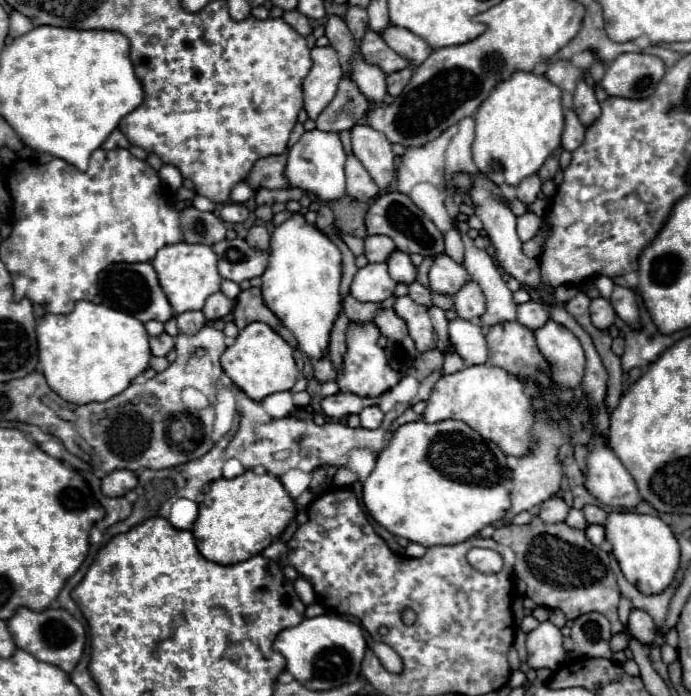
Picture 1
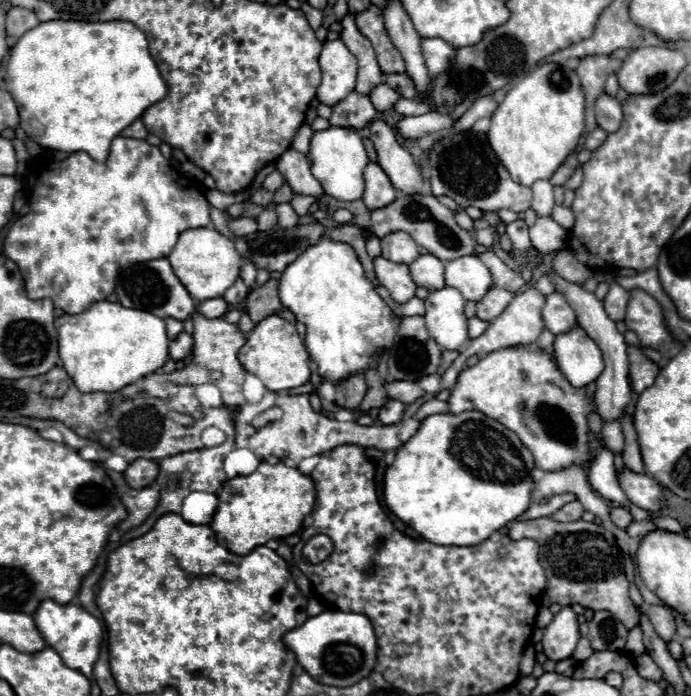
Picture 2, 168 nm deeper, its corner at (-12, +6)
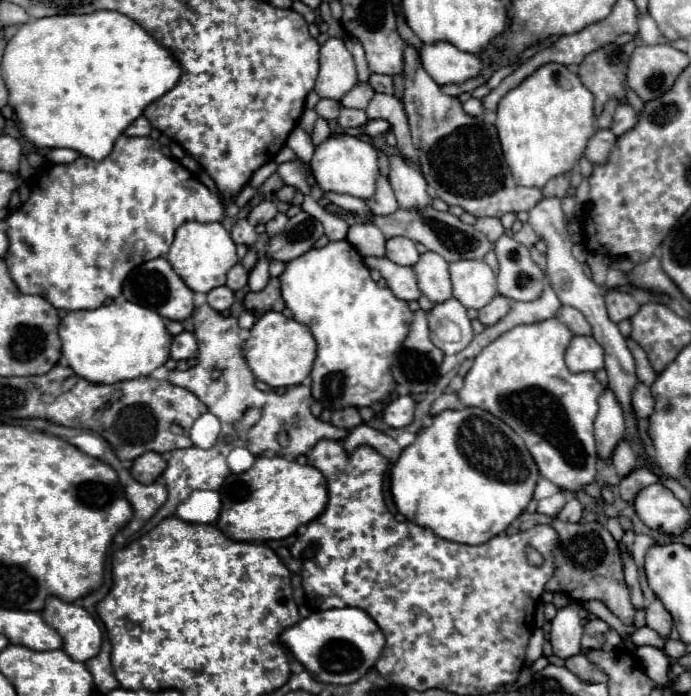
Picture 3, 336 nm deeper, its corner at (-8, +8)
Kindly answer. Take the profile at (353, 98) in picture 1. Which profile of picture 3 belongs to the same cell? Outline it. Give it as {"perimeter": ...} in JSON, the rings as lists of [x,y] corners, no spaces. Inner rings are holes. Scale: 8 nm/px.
{"perimeter":[[[342,107],[340,115],[338,115],[338,125],[342,129],[352,129],[352,127],[362,127],[368,121],[366,113],[362,109],[350,109],[350,107]]]}

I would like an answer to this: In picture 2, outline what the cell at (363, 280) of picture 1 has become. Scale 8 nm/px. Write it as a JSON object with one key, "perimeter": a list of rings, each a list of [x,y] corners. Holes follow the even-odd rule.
{"perimeter":[[[384,257],[374,259],[374,271],[380,281],[390,291],[390,297],[396,303],[406,303],[416,293],[416,283],[410,277],[408,265],[396,265],[394,261],[388,261]]]}

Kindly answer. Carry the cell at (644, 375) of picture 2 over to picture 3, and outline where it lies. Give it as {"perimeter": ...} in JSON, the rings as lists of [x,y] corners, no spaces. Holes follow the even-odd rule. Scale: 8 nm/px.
{"perimeter":[[[638,383],[638,387],[632,393],[632,407],[636,417],[648,417],[654,409],[654,399],[650,389],[644,383]]]}

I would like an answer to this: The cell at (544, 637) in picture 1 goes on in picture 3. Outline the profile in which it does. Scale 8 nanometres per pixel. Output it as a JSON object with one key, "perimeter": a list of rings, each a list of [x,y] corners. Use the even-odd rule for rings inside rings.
{"perimeter":[[[570,603],[562,609],[558,609],[556,617],[552,619],[550,627],[550,643],[554,649],[554,655],[560,659],[568,659],[572,655],[580,653],[580,637],[582,637],[582,625],[580,625],[580,603]]]}

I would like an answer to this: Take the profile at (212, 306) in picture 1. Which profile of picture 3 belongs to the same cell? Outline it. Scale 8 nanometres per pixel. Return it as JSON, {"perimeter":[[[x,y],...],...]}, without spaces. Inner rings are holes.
{"perimeter":[[[238,263],[234,265],[230,271],[228,271],[228,281],[226,281],[226,287],[232,289],[232,291],[240,291],[244,289],[248,283],[248,271]]]}

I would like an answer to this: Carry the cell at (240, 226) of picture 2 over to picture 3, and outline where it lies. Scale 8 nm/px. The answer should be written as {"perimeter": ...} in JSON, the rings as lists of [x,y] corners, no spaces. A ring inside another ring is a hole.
{"perimeter":[[[238,219],[236,223],[234,223],[234,227],[232,227],[232,231],[230,231],[230,235],[232,235],[232,241],[236,243],[236,245],[240,245],[240,243],[244,243],[244,245],[254,245],[254,241],[256,241],[256,231],[254,231],[254,227],[248,223],[248,219]]]}

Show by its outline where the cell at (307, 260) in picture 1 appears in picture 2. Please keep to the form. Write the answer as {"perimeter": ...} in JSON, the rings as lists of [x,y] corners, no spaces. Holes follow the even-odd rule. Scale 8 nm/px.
{"perimeter":[[[322,237],[316,245],[308,247],[292,265],[288,265],[288,269],[284,269],[284,273],[282,273],[282,277],[280,277],[280,301],[282,301],[282,305],[284,305],[286,309],[290,309],[290,311],[296,315],[296,319],[298,319],[300,323],[306,325],[306,339],[304,339],[304,341],[306,341],[308,353],[310,353],[310,357],[316,361],[320,377],[322,377],[324,381],[330,381],[330,383],[338,383],[338,381],[344,381],[344,379],[356,375],[356,373],[366,373],[368,369],[376,369],[376,367],[380,365],[380,361],[382,361],[382,355],[392,347],[394,337],[396,337],[398,327],[400,327],[400,321],[402,321],[402,317],[396,315],[394,309],[376,293],[376,287],[374,287],[374,283],[364,275],[364,267],[362,267],[362,263],[358,261],[354,249],[352,249],[350,245],[346,245],[346,243],[334,243],[334,241],[330,241],[328,237]]]}

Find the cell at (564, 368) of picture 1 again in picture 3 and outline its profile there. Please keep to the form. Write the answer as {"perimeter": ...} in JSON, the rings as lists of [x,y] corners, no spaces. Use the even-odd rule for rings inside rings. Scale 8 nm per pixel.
{"perimeter":[[[574,335],[570,339],[568,351],[564,353],[564,359],[572,373],[598,371],[604,367],[604,349],[590,335]]]}

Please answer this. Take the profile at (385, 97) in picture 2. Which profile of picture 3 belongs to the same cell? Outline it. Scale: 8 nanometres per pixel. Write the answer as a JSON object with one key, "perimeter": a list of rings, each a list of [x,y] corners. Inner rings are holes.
{"perimeter":[[[376,93],[370,101],[370,105],[366,107],[366,115],[368,119],[386,119],[392,123],[392,131],[398,139],[398,151],[404,159],[418,163],[418,155],[416,149],[412,145],[412,137],[410,137],[410,127],[408,127],[408,119],[402,107],[402,101],[394,95],[384,95],[384,93]]]}

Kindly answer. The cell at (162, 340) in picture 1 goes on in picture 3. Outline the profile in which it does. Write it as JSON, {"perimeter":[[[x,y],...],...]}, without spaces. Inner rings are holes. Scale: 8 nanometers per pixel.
{"perimeter":[[[182,331],[180,335],[174,337],[170,355],[172,355],[172,359],[176,359],[176,361],[180,361],[180,359],[190,359],[190,357],[196,355],[196,349],[198,349],[198,347],[196,347],[194,335],[188,333],[188,331]]]}

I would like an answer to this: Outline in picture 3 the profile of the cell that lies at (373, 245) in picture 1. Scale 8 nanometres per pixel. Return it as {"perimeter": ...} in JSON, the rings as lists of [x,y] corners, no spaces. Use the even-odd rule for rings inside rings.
{"perimeter":[[[392,237],[386,241],[386,257],[396,265],[414,265],[420,253],[408,237]]]}

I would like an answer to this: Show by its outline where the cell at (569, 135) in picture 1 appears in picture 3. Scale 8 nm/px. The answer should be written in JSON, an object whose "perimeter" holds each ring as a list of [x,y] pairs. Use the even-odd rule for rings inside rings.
{"perimeter":[[[598,129],[588,141],[584,155],[590,159],[590,163],[604,163],[614,143],[616,143],[616,135],[610,129]]]}

